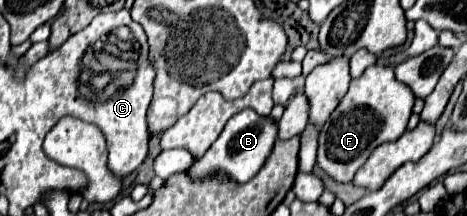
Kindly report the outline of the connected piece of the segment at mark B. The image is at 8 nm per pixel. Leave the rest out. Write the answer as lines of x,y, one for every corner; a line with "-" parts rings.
245,108
227,122
219,140
205,152
205,156
195,160
195,164
189,168
189,176
191,180
199,182
209,180
213,176
225,176
237,184
243,184
261,170
261,164
265,164
267,156
273,150
275,138
277,138
277,124
271,118
257,116
251,108

